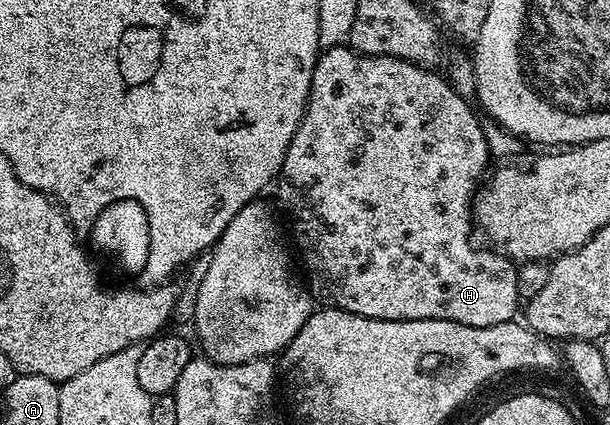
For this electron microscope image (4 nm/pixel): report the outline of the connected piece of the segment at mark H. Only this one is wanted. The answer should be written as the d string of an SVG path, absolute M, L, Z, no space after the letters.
M349 45L325 48L314 66L310 95L306 98L306 112L282 162L280 178L276 183L278 199L290 218L294 243L302 254L302 263L306 266L307 273L310 274L308 290L317 302L319 299L319 304L339 307L348 313L356 313L369 319L443 319L473 327L509 323L517 316L514 314L517 311L519 314L520 311L520 298L517 293L518 267L489 246L474 247L470 240L472 208L480 184L487 174L486 132L483 124L478 124L478 119L474 116L475 108L470 108L466 104L469 102L436 72L437 70L420 67L417 63L391 55L360 55Z

